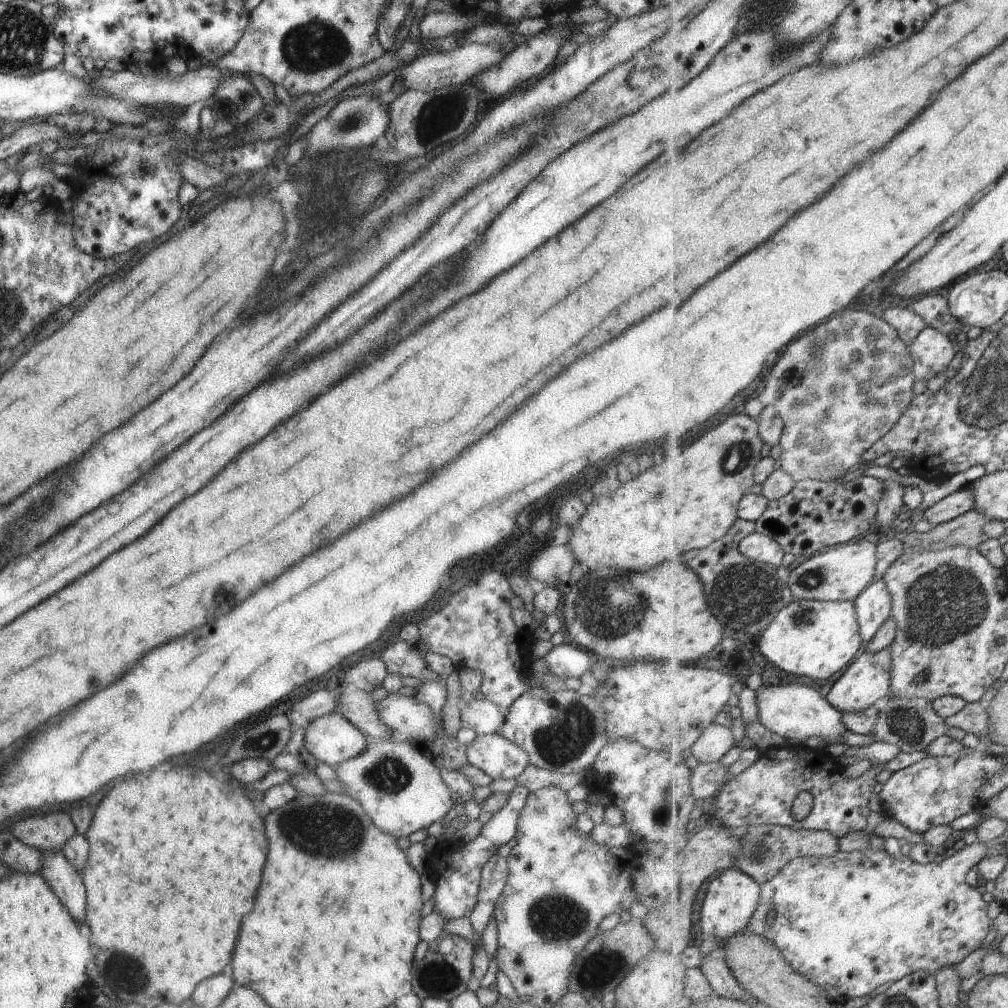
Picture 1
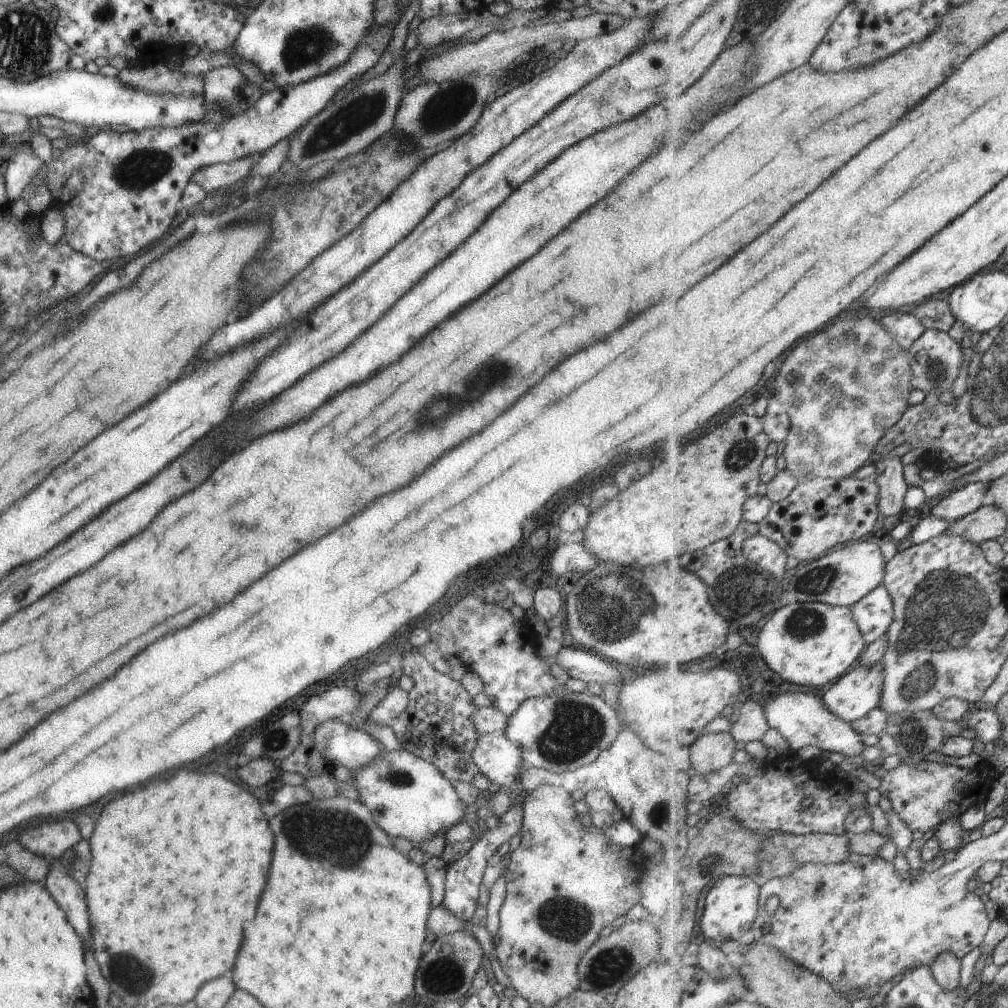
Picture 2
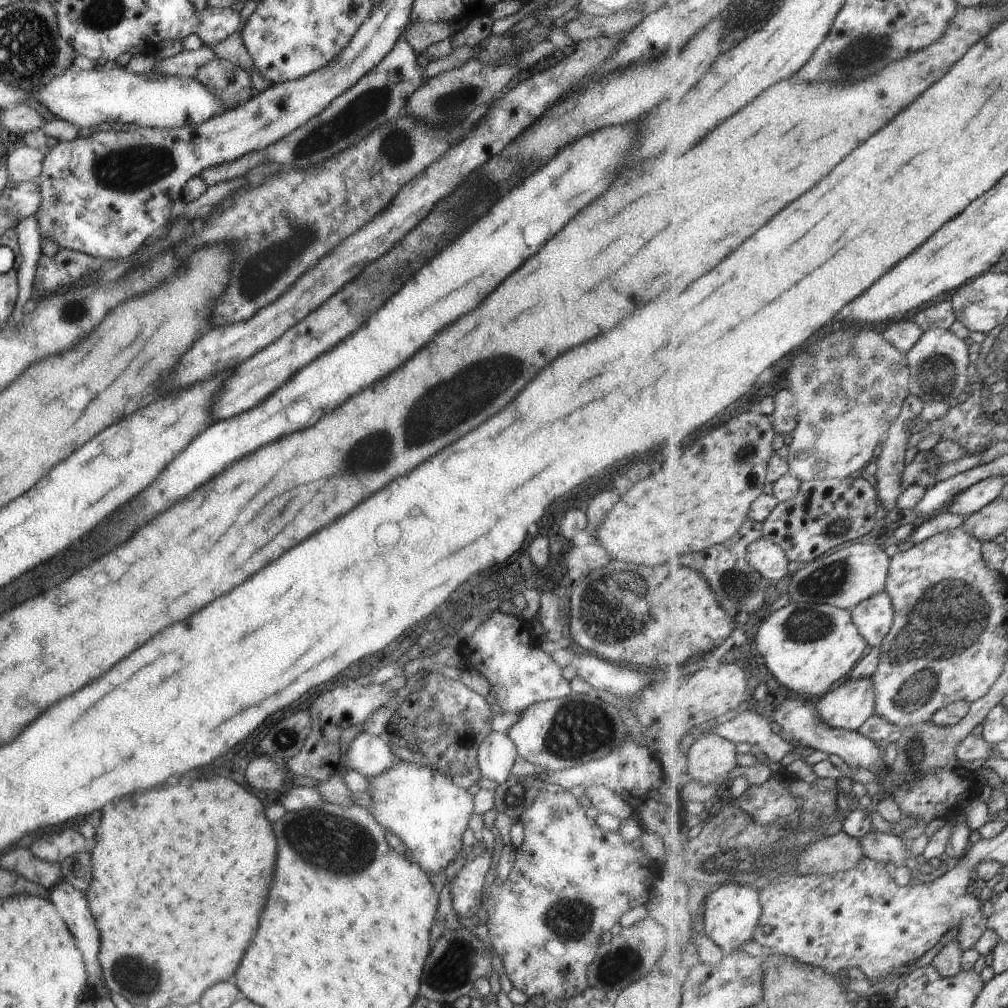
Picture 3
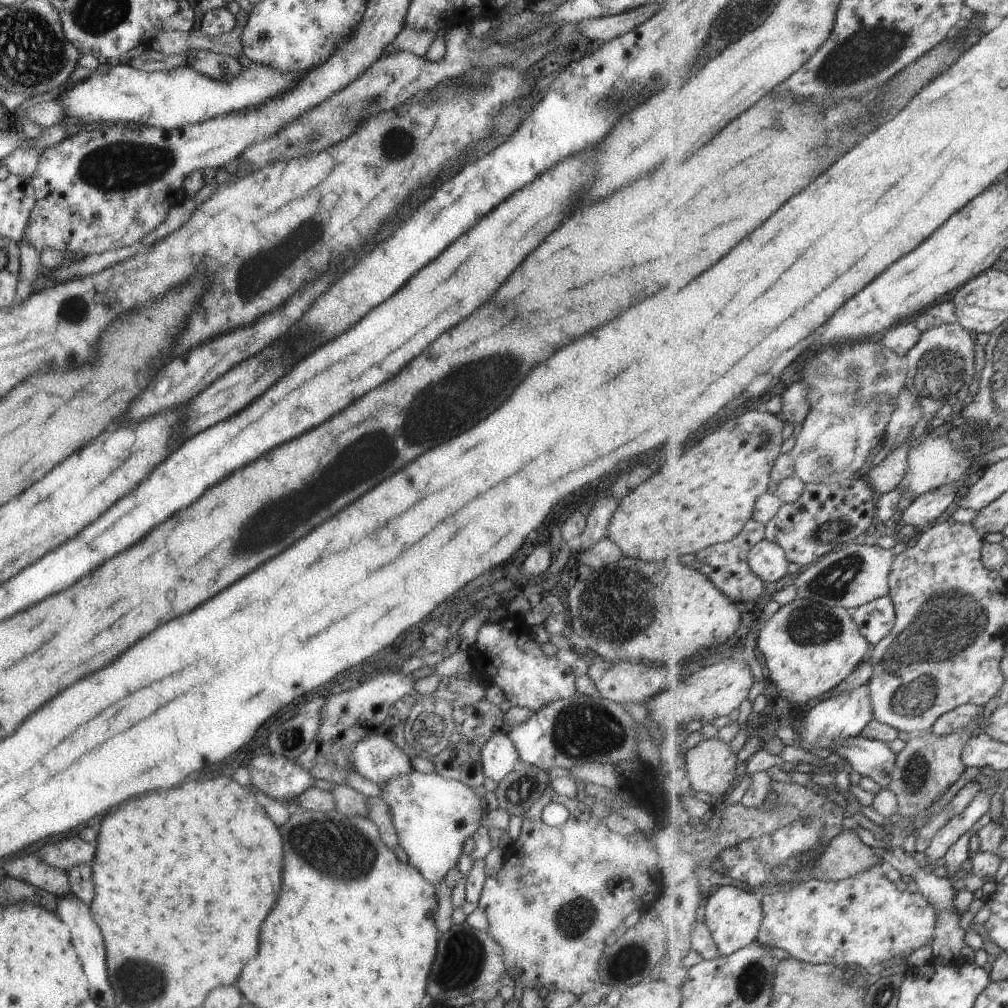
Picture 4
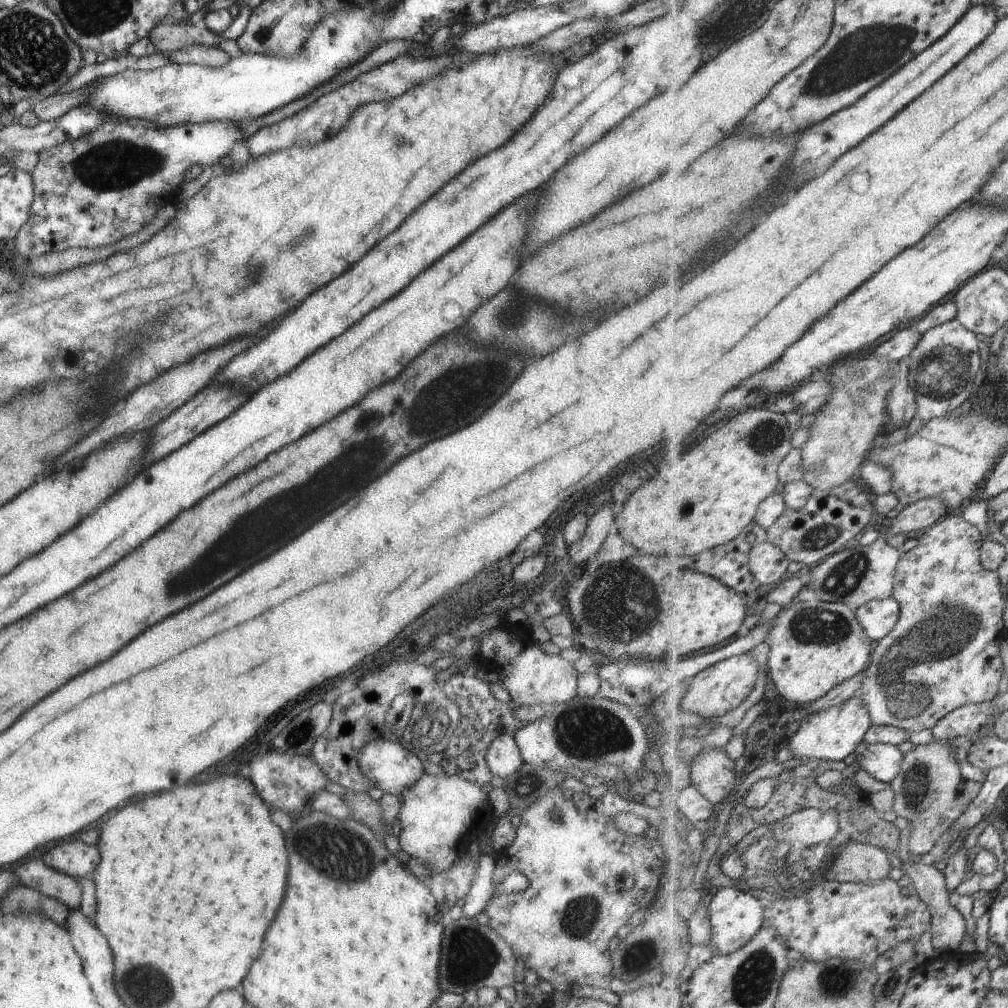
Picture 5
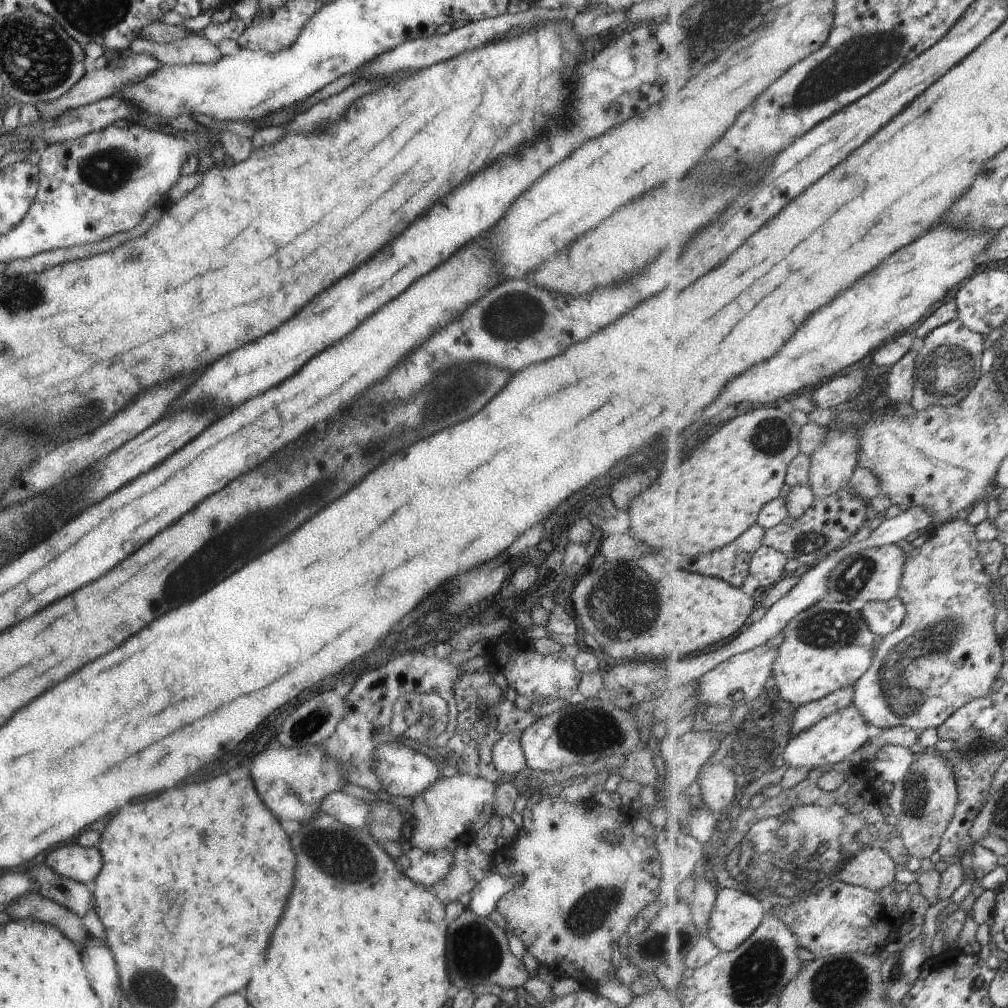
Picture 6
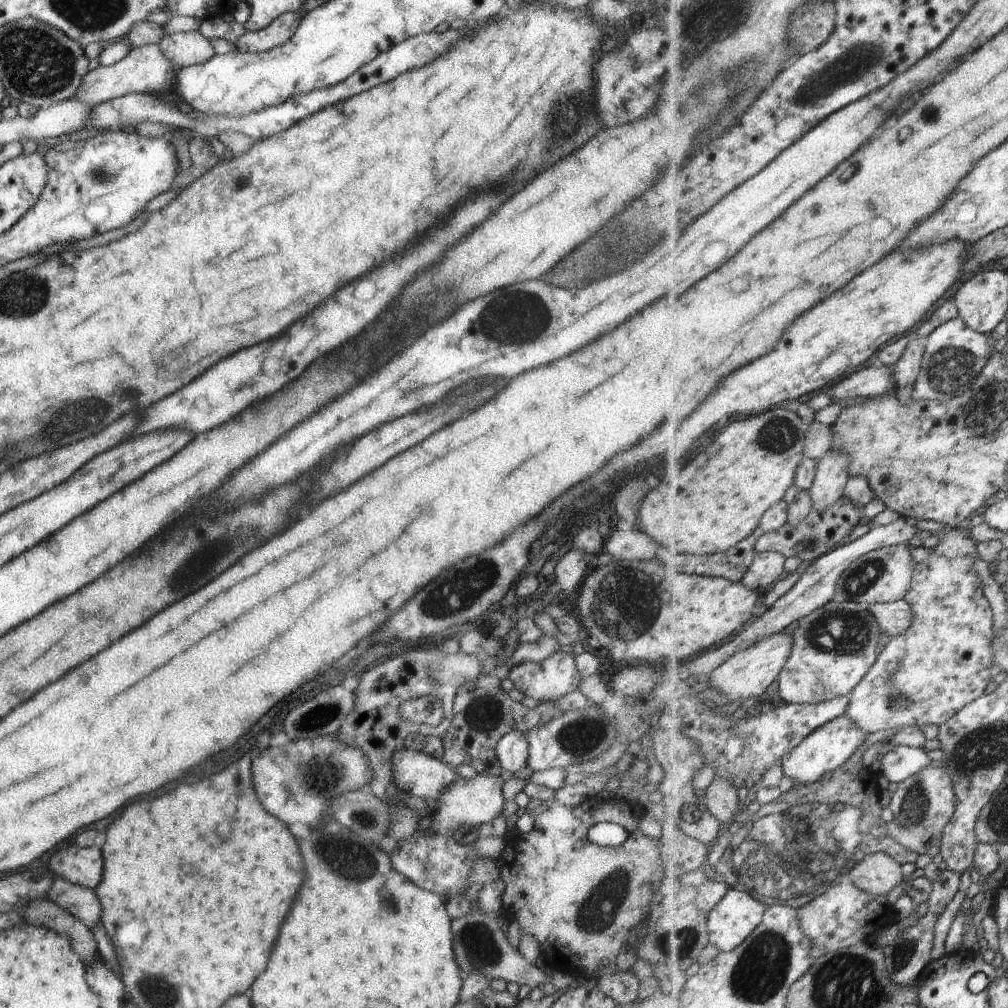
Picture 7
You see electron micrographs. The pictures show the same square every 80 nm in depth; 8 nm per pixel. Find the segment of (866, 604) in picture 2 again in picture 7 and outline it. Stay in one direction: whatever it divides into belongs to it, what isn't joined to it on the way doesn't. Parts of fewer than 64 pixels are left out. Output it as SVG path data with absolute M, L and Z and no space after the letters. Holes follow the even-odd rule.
M904 599L891 603L871 603L868 609L878 621L886 639L905 636L913 628L914 610Z

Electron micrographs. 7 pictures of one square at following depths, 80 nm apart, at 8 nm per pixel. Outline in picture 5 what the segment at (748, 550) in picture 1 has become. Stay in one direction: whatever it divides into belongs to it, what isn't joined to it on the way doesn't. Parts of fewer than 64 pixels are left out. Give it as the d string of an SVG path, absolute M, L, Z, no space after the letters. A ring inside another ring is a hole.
M771 543L756 544L750 556L750 572L761 585L771 586L787 574L790 561L785 552Z

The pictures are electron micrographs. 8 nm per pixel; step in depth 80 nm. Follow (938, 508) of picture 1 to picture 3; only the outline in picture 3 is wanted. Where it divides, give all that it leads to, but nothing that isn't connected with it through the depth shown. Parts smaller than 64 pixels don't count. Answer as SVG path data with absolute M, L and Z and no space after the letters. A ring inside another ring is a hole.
M991 476L991 478L971 486L962 494L955 496L946 511L969 517L977 514L984 507L1001 497L1001 492L1003 492L1003 488L1007 484L1005 480L1007 480L1007 476Z

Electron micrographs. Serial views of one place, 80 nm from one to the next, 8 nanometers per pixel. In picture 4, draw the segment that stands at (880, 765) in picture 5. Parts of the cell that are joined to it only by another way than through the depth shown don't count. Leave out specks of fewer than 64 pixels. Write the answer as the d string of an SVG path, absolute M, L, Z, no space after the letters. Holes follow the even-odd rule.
M863 736L843 740L835 748L835 752L843 754L850 769L863 777L869 777L881 789L890 787L894 776L898 754L893 752L886 743L869 740Z

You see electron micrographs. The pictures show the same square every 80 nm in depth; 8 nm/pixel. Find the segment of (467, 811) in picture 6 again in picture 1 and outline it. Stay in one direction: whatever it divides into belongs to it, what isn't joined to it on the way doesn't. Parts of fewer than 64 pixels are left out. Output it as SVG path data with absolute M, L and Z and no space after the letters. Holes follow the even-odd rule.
M368 738L366 748L361 753L336 765L333 771L337 781L342 785L342 792L363 808L373 826L395 839L407 837L421 828L426 829L431 823L440 821L454 806L448 786L439 778L436 764L433 764L425 753L413 748L409 743L393 743L389 740L375 741Z

